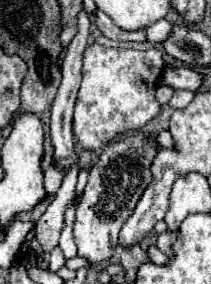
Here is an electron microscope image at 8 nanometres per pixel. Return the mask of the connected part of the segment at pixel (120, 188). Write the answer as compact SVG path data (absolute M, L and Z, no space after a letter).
M133 132L131 136L123 136L119 142L111 142L105 146L97 164L93 164L89 172L89 182L77 206L77 220L73 234L79 248L79 256L87 258L91 264L99 260L109 260L113 256L119 230L133 214L135 204L139 202L141 194L153 180L151 164L157 152L159 144L155 136L145 132Z

